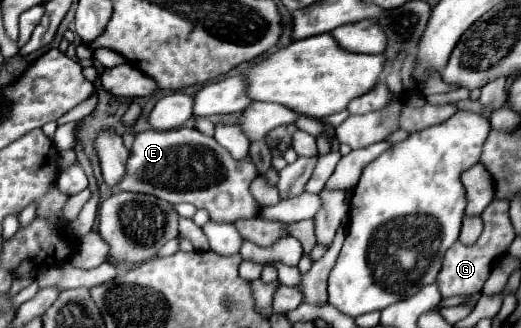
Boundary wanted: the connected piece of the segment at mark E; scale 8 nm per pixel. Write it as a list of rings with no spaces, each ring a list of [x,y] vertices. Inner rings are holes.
[[[181,127],[169,131],[141,131],[135,135],[127,169],[117,185],[119,191],[149,193],[169,203],[193,203],[207,209],[211,221],[233,223],[235,219],[255,217],[257,203],[249,193],[249,183],[257,177],[257,169],[249,163],[237,163],[213,137],[197,129]]]

